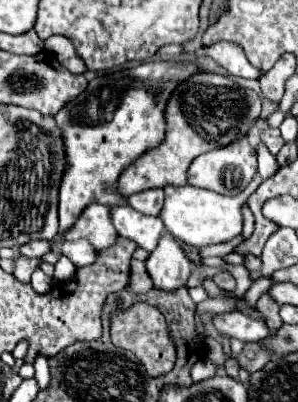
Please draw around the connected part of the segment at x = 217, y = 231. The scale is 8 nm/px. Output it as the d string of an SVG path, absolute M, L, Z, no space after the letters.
M256 174L245 191L238 196L224 196L218 192L210 192L210 190L202 190L196 186L174 186L168 184L164 186L164 206L160 212L160 220L164 222L166 232L170 232L174 238L192 244L196 248L204 248L210 244L218 244L218 242L226 242L232 240L234 236L238 236L242 232L242 214L240 214L240 206L247 202L252 193L256 191L263 179Z

